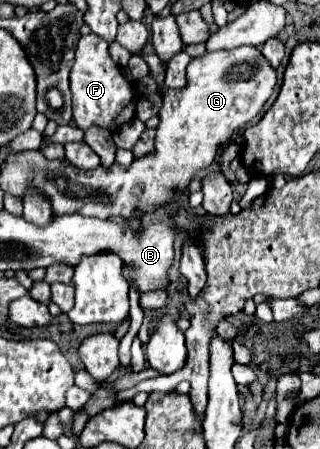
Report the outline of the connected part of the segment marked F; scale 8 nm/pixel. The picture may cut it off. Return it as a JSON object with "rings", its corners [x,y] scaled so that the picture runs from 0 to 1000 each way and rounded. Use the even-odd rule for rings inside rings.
{"rings":[[[303,76],[247,85],[234,111],[234,143],[222,151],[222,205],[228,205],[228,272],[272,290],[278,281],[316,281],[359,294],[378,276],[422,263],[428,200],[378,165],[378,147],[341,125],[341,94]]]}

